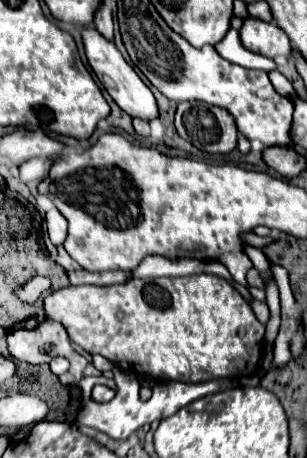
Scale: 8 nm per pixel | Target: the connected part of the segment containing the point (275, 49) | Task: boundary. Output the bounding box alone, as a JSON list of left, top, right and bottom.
[240,17,290,57]

